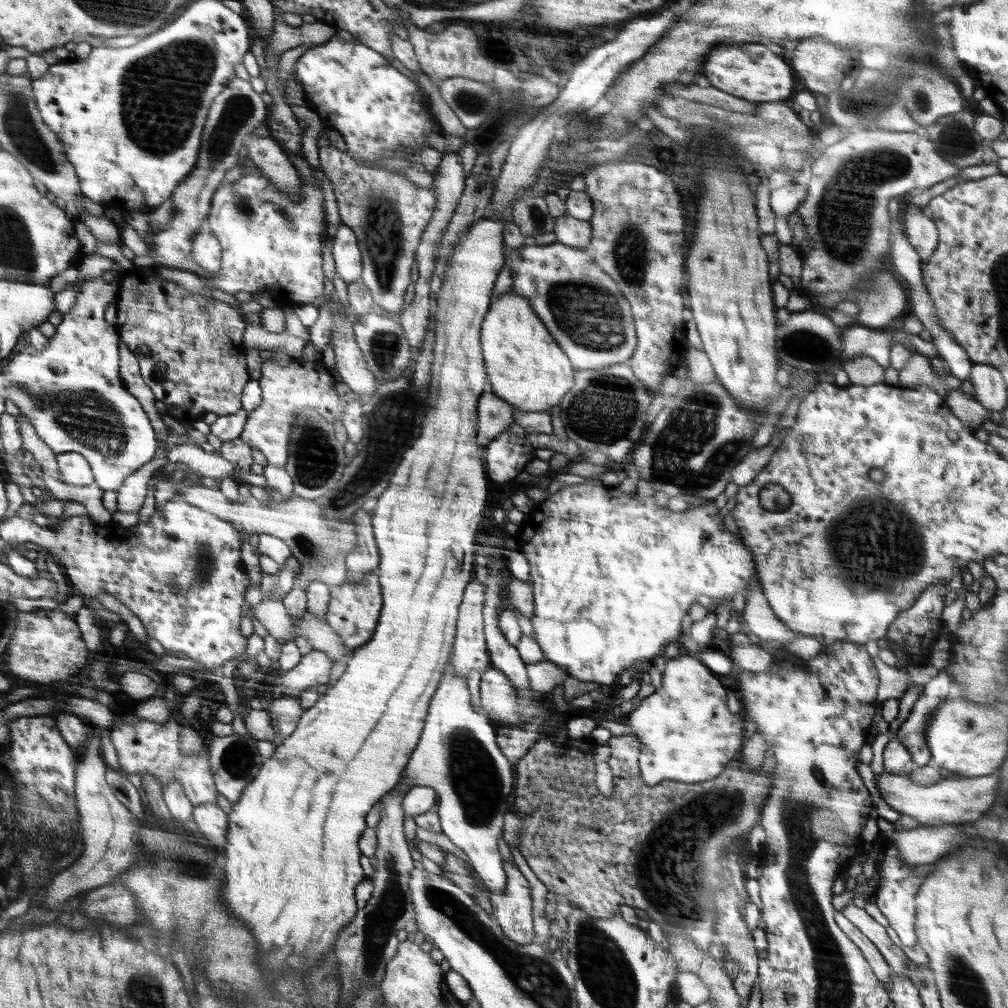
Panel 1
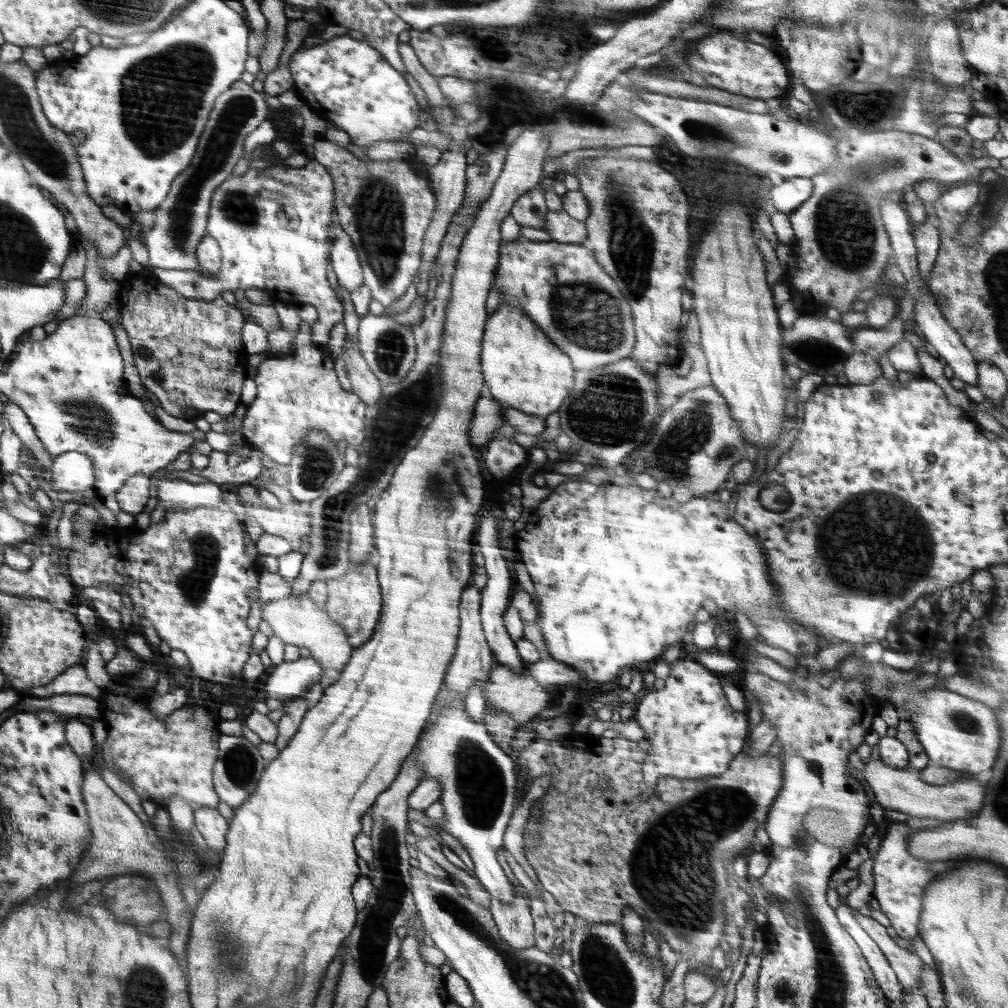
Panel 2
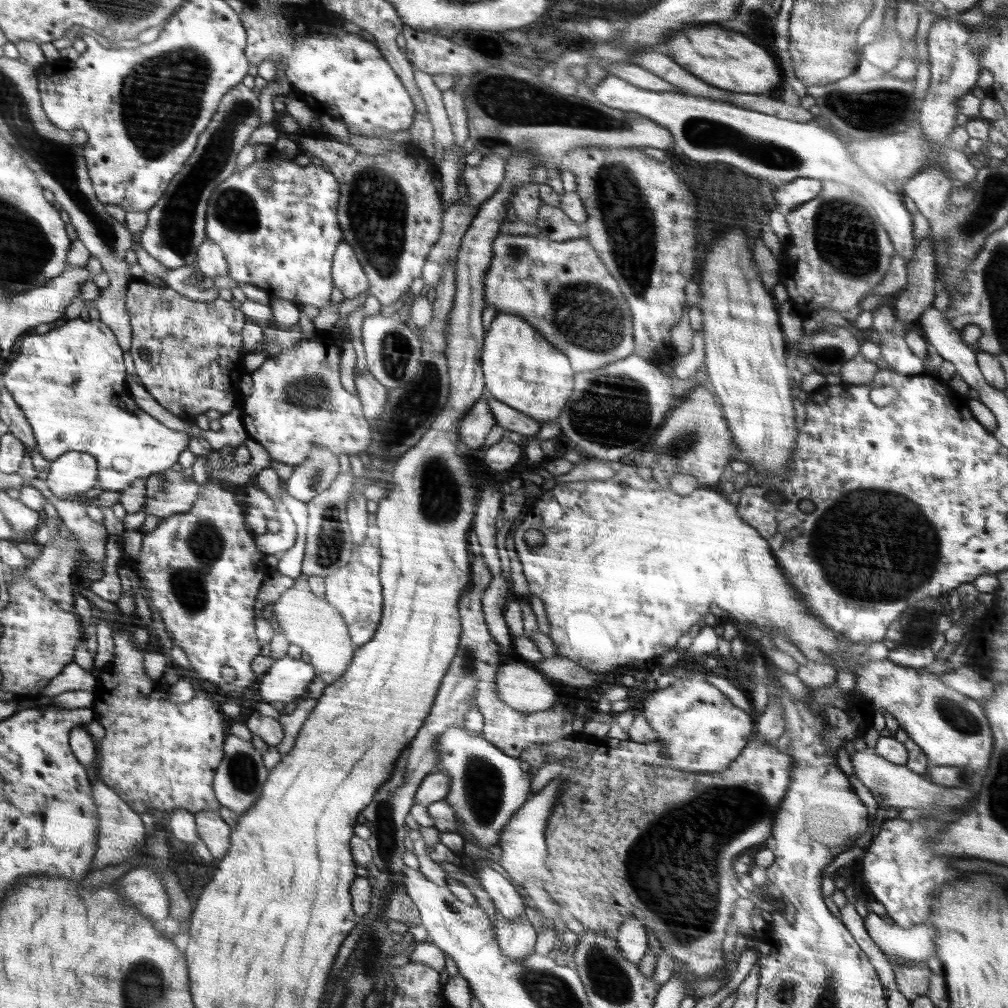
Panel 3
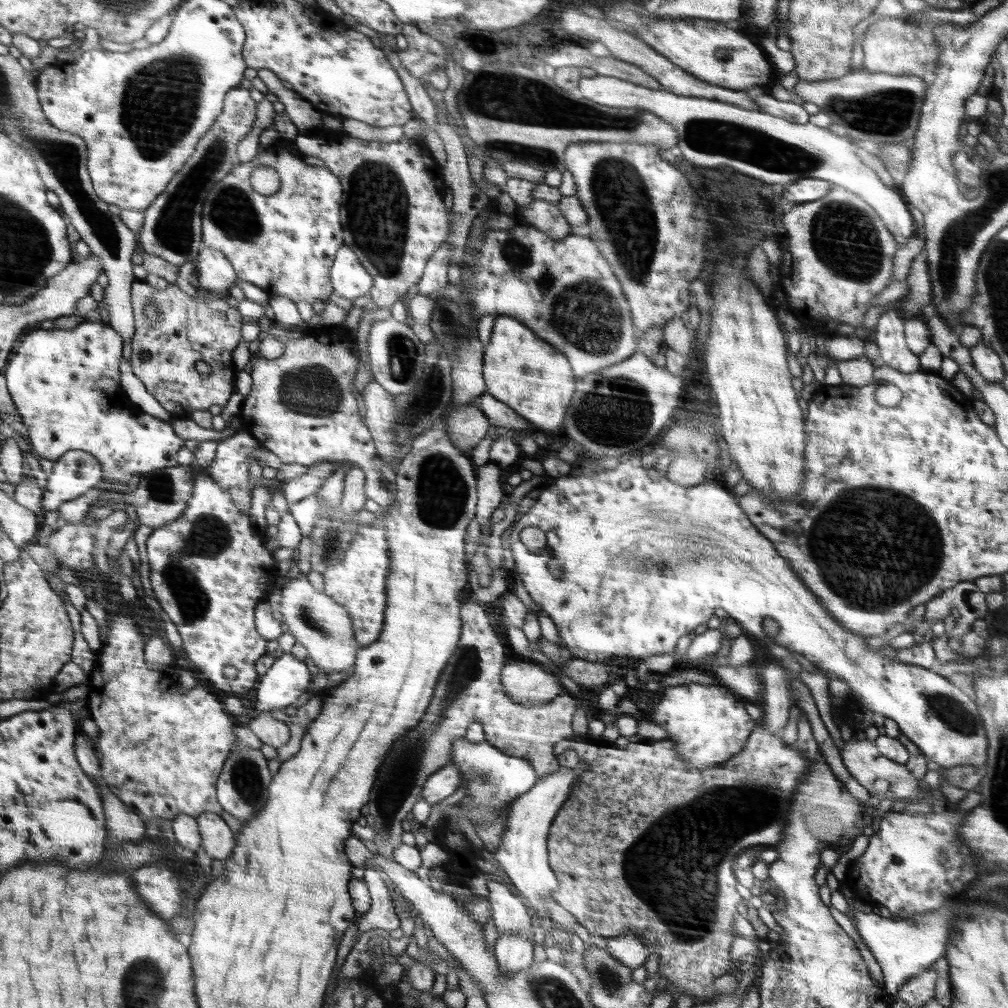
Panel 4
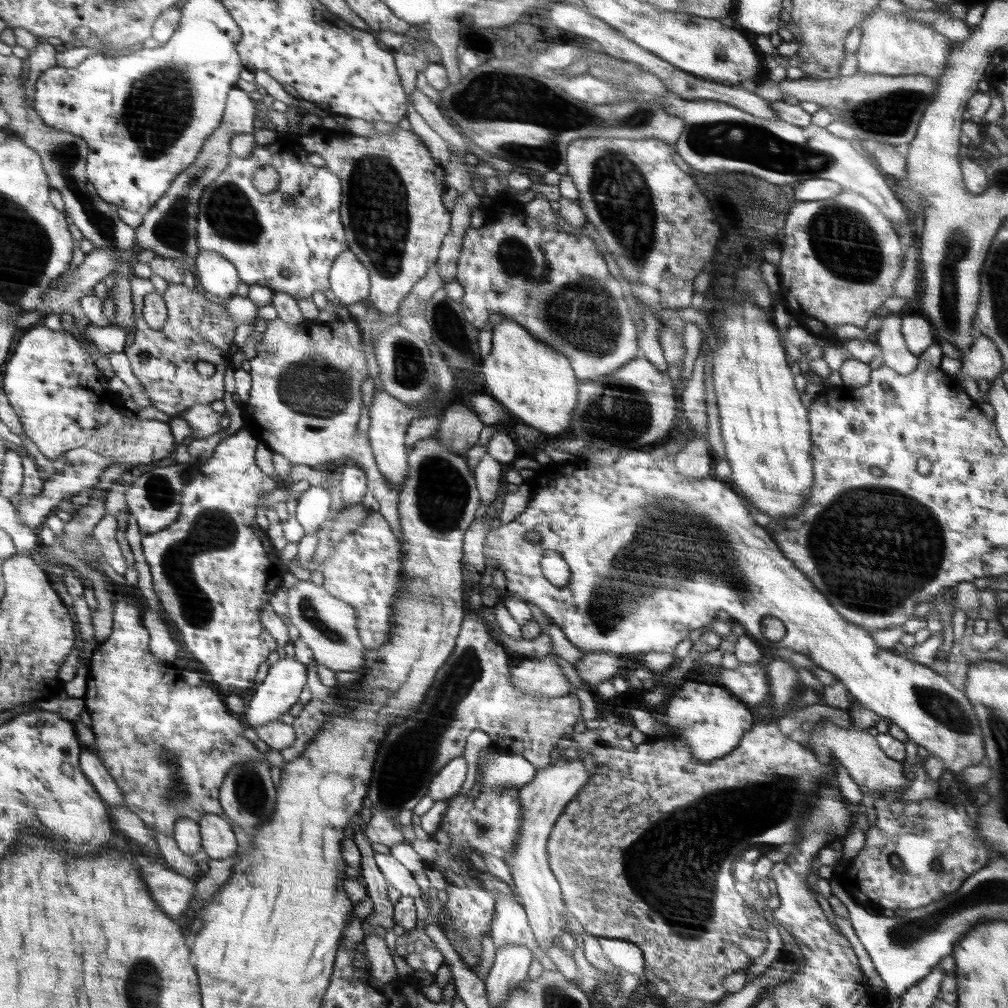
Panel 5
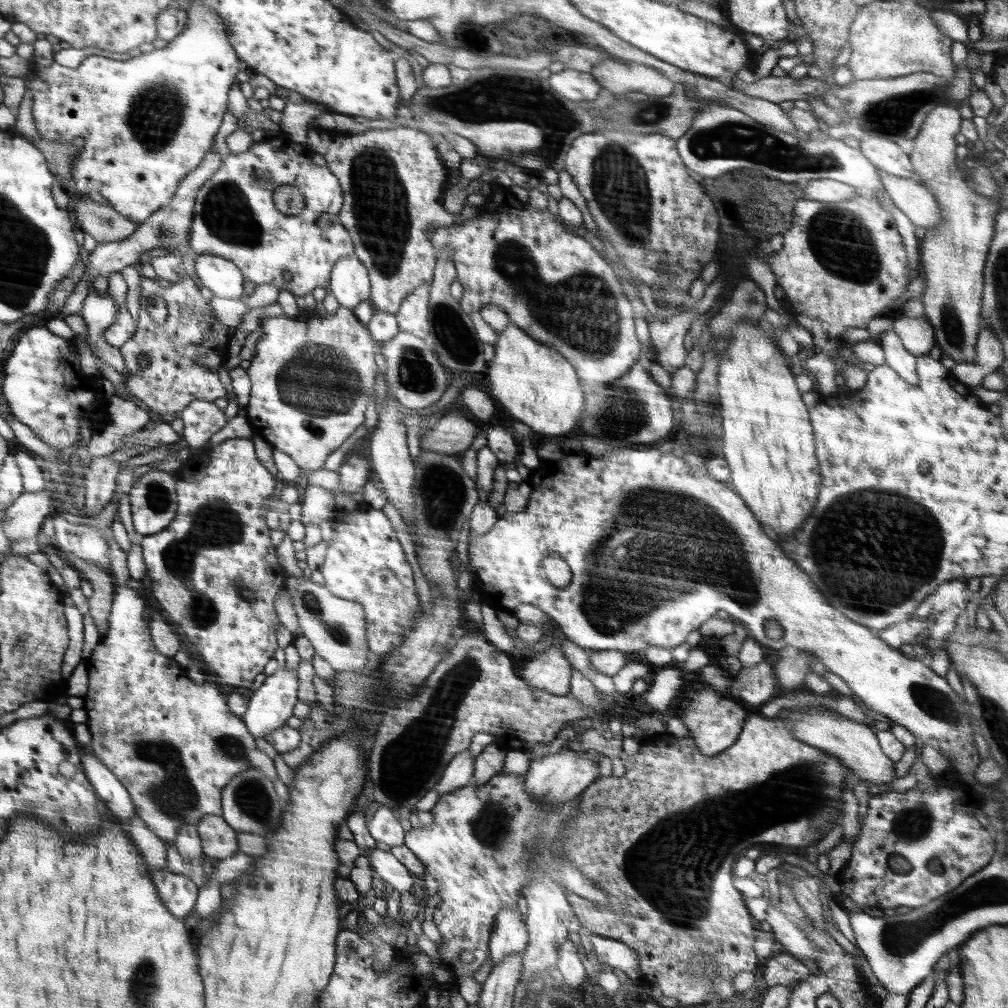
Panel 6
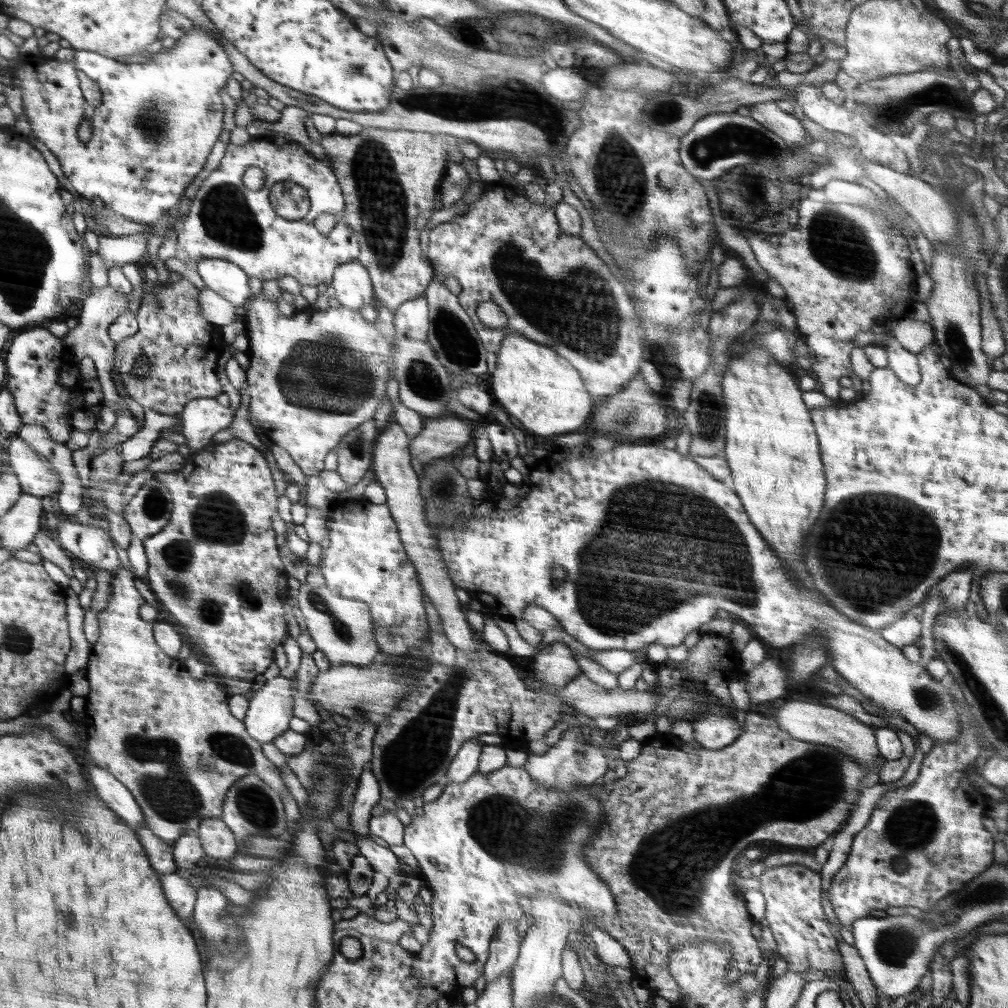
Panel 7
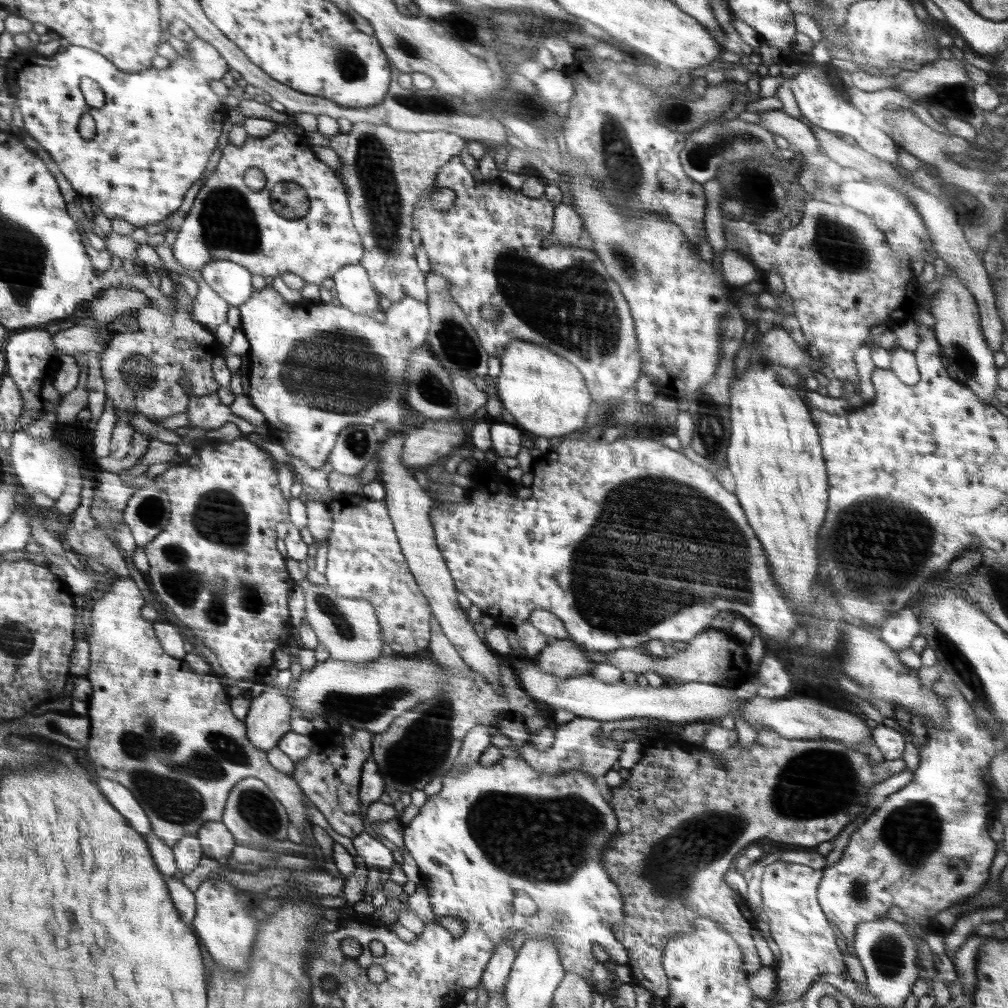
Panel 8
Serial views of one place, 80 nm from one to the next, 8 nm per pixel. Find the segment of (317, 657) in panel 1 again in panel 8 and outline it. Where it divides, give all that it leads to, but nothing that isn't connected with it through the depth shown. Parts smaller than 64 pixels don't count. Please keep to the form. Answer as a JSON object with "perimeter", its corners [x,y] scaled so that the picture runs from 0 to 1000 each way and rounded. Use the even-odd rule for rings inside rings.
{"perimeter":[[[272,680],[249,694],[244,715],[246,734],[265,747],[276,740],[277,734],[289,724],[292,703],[285,689]]]}

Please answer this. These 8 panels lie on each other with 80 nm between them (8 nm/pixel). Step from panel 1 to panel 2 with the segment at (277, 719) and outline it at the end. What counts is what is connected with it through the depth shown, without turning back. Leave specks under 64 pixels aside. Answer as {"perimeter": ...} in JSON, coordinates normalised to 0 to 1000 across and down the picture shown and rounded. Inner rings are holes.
{"perimeter":[[[302,692],[284,694],[281,700],[278,701],[273,710],[274,717],[276,718],[277,730],[271,736],[277,744],[280,744],[287,735],[287,732],[290,732],[290,730],[294,728],[305,704],[306,699]]]}

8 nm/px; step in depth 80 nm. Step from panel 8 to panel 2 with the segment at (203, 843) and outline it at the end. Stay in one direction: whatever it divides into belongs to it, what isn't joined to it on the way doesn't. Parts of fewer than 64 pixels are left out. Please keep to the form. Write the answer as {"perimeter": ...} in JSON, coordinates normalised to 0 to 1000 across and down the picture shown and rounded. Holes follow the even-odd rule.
{"perimeter":[[[198,801],[191,804],[191,811],[196,825],[200,827],[207,843],[220,847],[225,841],[225,825],[228,817],[216,803]]]}

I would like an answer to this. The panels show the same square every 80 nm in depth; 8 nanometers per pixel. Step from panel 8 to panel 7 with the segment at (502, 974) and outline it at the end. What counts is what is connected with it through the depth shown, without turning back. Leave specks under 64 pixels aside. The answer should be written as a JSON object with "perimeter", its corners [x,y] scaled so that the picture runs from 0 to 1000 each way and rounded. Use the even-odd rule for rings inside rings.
{"perimeter":[[[500,915],[486,937],[486,950],[480,959],[479,966],[482,974],[494,972],[497,966],[508,962],[514,950],[518,930],[513,918]]]}

